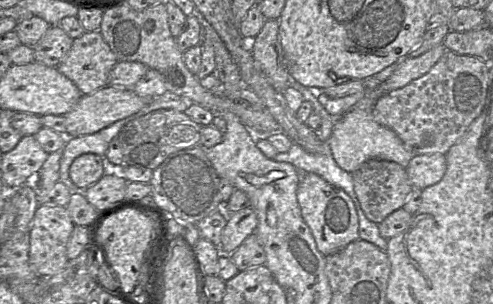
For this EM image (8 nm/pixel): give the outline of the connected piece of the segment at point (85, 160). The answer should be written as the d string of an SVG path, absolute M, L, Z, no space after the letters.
M86 153L78 156L69 168L69 177L80 190L97 183L108 170L104 156Z

